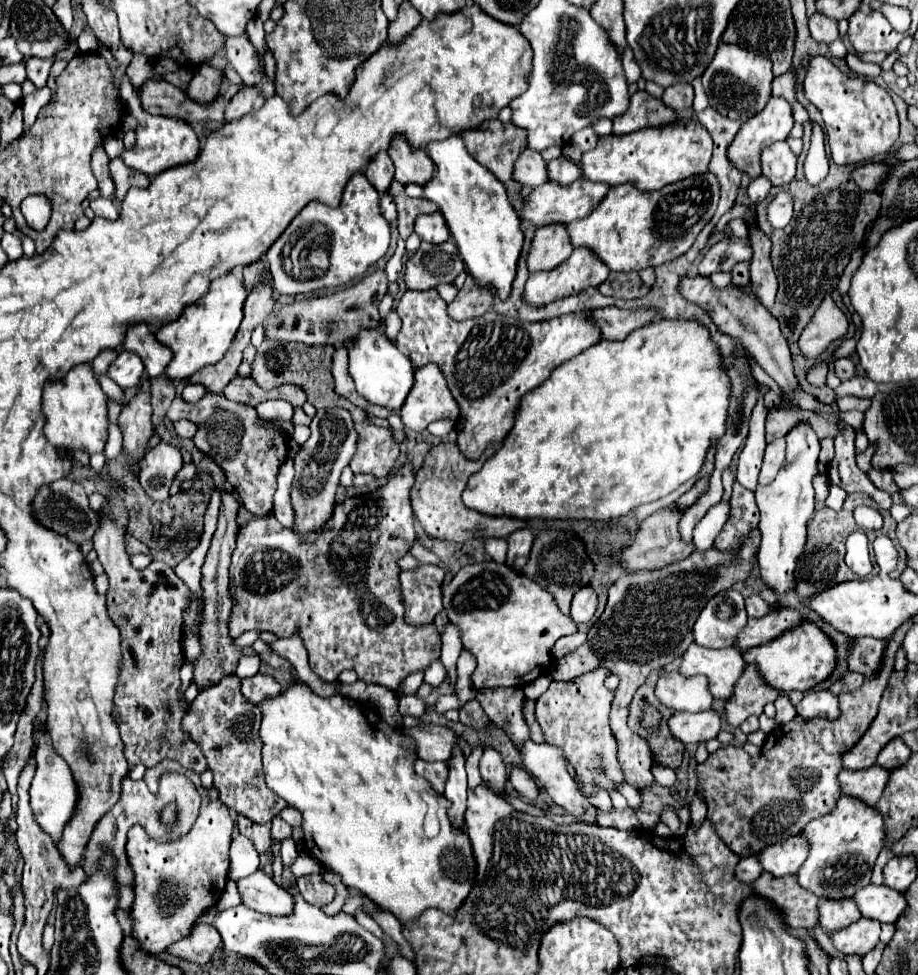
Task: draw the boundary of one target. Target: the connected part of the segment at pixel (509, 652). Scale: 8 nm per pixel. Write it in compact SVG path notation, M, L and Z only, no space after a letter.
M493 560L463 566L447 584L441 586L443 608L449 616L449 622L459 628L463 648L477 658L477 668L471 674L475 690L499 688L499 686L523 686L533 682L539 674L551 668L551 648L553 644L569 634L577 632L573 620L559 612L553 596L541 590L533 580L515 572L505 564L495 564Z

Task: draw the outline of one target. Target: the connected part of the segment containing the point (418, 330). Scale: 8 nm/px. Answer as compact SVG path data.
M405 292L395 312L403 326L395 344L415 366L437 364L451 382L451 394L459 404L457 448L467 460L479 460L489 444L499 444L513 428L519 400L543 384L565 360L597 344L597 328L589 324L591 312L563 316L547 322L523 322L519 318L485 312L479 318L455 322L447 314L447 302L433 292Z

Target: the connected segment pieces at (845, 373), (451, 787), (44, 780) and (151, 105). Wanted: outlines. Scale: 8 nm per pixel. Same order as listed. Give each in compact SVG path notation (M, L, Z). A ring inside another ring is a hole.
M839 358L839 360L835 362L835 372L837 372L837 376L841 374L841 380L849 380L849 378L855 376L857 366L855 366L855 362L849 360L849 358Z
M457 746L453 748L453 754L449 758L449 776L443 796L453 804L453 808L449 808L449 816L453 816L453 824L457 824L457 828L465 828L463 814L465 814L465 796L467 796L467 772L465 772L463 752Z
M37 746L35 762L37 762L37 774L35 774L31 790L29 790L33 818L53 840L59 840L61 832L63 832L65 824L69 822L73 808L77 804L77 786L75 786L69 766L65 764L65 760L61 756L57 756L57 752L53 752L53 748Z
M147 80L141 86L139 100L141 100L141 108L153 116L171 116L171 118L185 120L187 124L207 122L207 120L223 122L225 106L229 104L235 92L237 92L235 86L225 84L221 94L211 106L201 106L191 102L183 90L175 88L165 80Z

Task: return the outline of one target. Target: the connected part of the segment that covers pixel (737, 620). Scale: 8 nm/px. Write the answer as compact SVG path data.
M737 590L715 594L701 610L693 634L695 642L705 648L731 648L737 632L747 622L743 596Z

